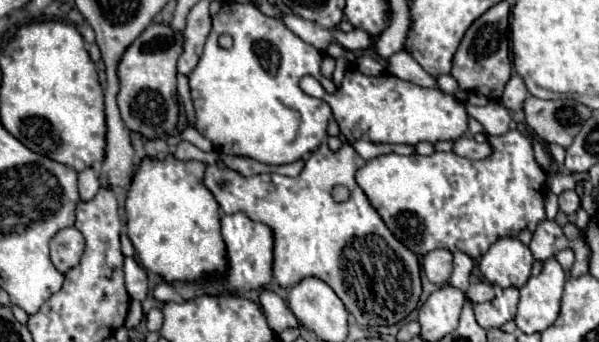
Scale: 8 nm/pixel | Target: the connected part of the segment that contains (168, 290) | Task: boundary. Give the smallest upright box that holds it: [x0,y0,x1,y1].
[154,212,272,302]

